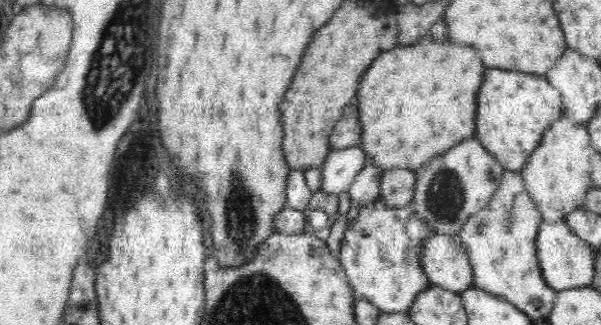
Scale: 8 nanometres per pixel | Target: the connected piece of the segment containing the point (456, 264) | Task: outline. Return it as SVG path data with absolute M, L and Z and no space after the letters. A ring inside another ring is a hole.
M458 234L423 238L420 260L431 285L457 293L473 286L469 256Z

